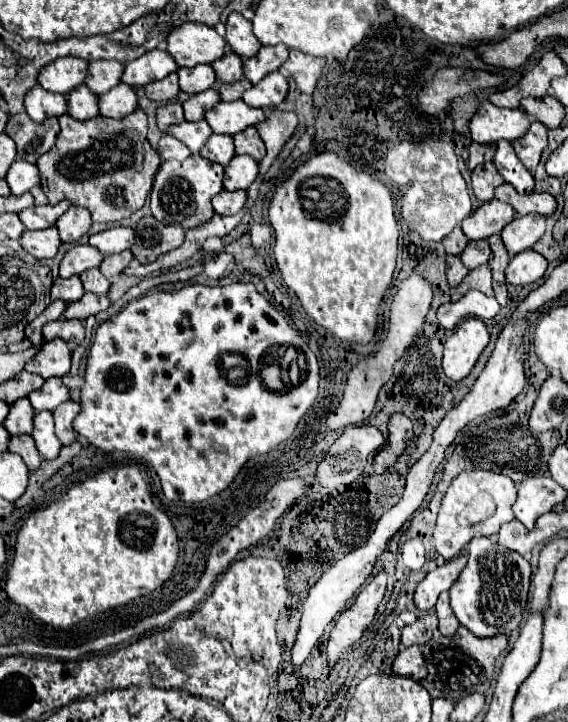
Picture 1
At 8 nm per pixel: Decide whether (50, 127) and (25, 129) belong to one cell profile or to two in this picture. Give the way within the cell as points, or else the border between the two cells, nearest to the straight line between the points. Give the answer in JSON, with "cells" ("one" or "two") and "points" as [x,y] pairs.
{"cells":"one","points":[[37,127]]}

